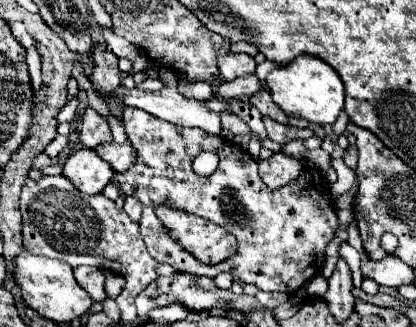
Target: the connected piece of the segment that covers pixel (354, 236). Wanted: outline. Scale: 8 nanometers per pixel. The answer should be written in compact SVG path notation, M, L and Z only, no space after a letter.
M351 224L347 232L349 232L349 244L351 244L351 246L355 246L355 249L361 252L362 259L365 259L366 254L361 240L361 234L359 234L359 228L357 228L357 224Z

